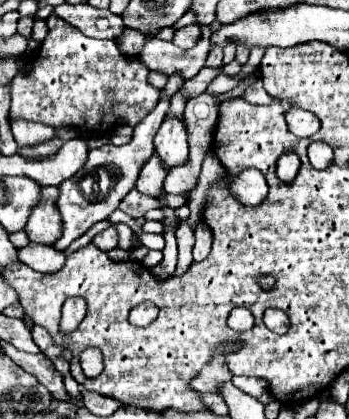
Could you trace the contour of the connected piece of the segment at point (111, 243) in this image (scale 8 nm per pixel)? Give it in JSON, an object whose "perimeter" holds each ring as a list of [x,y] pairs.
{"perimeter":[[[107,227],[105,231],[101,231],[99,235],[95,235],[95,239],[93,239],[93,245],[95,247],[99,247],[101,251],[111,251],[111,249],[115,249],[118,247],[118,232],[116,227]]]}

